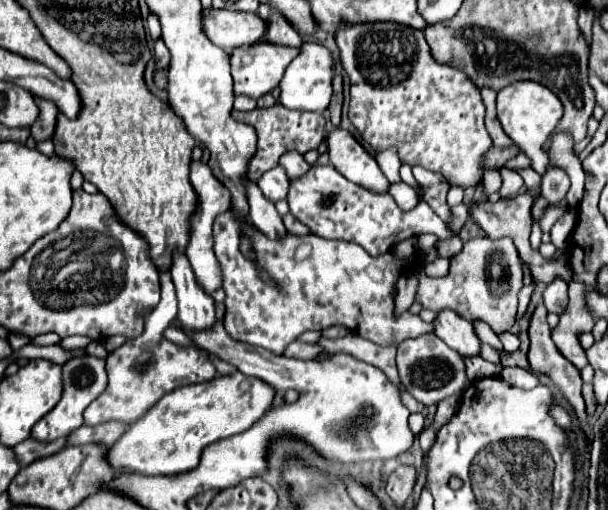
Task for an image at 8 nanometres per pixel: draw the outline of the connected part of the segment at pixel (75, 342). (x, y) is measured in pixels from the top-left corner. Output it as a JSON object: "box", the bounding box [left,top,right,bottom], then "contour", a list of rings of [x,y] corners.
{"box":[60,335,93,350],"contour":[[[75,335],[62,339],[60,345],[66,350],[74,350],[76,348],[84,348],[92,341],[93,339],[88,336]]]}

